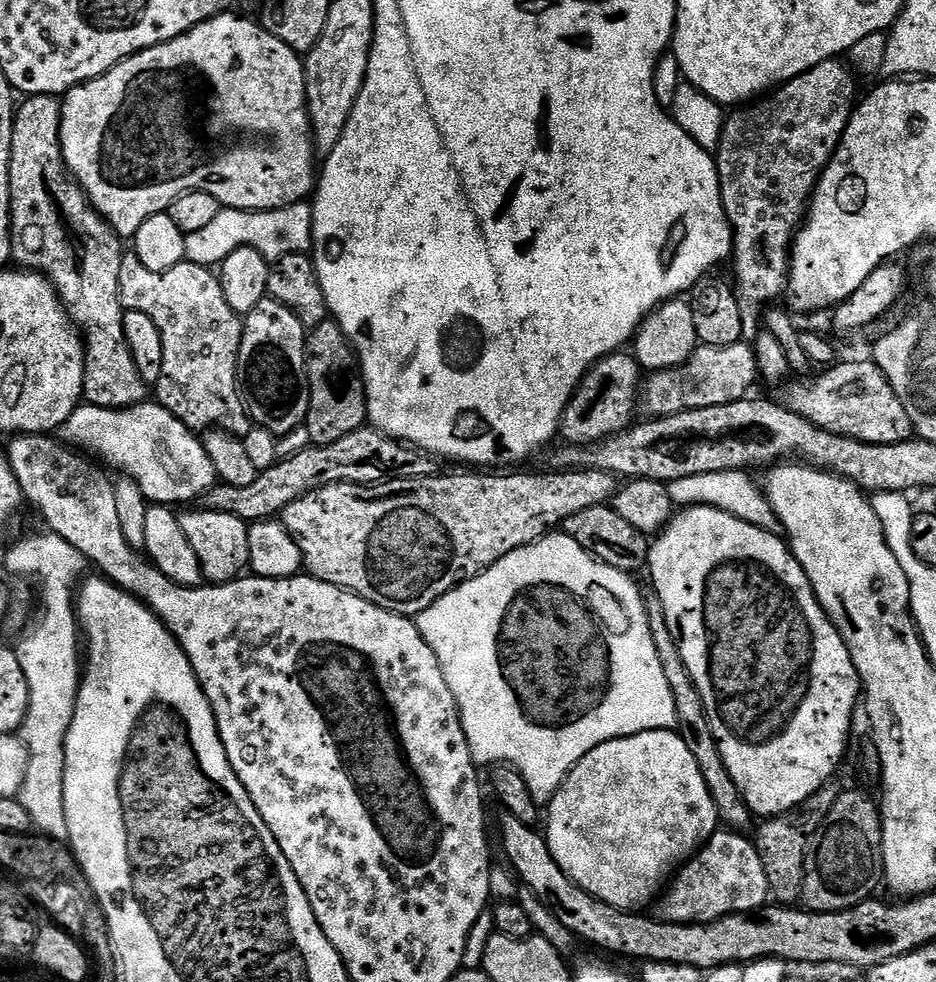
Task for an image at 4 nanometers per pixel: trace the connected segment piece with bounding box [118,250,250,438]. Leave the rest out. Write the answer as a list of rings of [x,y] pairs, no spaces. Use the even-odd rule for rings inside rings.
[[[128,250],[122,258],[122,270],[118,270],[118,290],[124,309],[146,314],[146,318],[150,318],[162,334],[162,374],[154,385],[154,396],[156,392],[155,399],[159,404],[197,434],[223,430],[243,438],[249,430],[250,421],[236,371],[244,321],[234,310],[230,310],[230,302],[226,302],[226,294],[222,294],[219,275],[212,268],[187,262],[165,272],[146,270],[135,251]]]

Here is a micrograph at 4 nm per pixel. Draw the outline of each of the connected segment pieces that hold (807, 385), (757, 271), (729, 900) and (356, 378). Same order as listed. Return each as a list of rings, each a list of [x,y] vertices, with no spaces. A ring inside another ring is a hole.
[[[875,361],[840,363],[821,371],[824,373],[812,382],[808,376],[791,379],[781,389],[784,406],[827,432],[871,445],[892,445],[911,439],[914,429],[909,412]]]
[[[839,59],[827,60],[806,70],[801,76],[787,80],[755,102],[737,107],[733,111],[736,113],[733,116],[731,113],[724,121],[722,138],[716,147],[714,159],[720,175],[722,202],[732,227],[730,260],[736,271],[734,291],[740,298],[745,333],[755,333],[756,323],[757,326],[761,323],[766,305],[779,301],[776,299],[779,296],[781,299],[787,293],[792,241],[806,219],[816,183],[836,153],[852,110],[858,103],[855,78],[853,69],[847,63]]]
[[[717,830],[707,844],[675,873],[671,881],[672,889],[670,884],[663,893],[664,901],[663,896],[659,901],[659,915],[672,924],[705,924],[723,916],[731,916],[733,912],[754,912],[757,908],[765,907],[770,900],[766,870],[762,866],[762,858],[758,858],[755,843],[744,836],[747,835],[736,830]]]
[[[324,320],[322,326],[314,326],[307,333],[306,363],[310,390],[306,427],[311,443],[338,442],[338,438],[346,438],[346,434],[354,434],[354,430],[365,427],[369,423],[368,395],[360,371],[360,357],[335,320]]]

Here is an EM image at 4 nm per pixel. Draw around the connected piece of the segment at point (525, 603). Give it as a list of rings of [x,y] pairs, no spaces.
[[[549,534],[524,548],[516,548],[489,568],[485,568],[473,580],[451,588],[445,596],[438,598],[438,602],[434,602],[415,617],[416,628],[422,638],[426,638],[430,650],[434,650],[438,666],[446,678],[446,686],[450,686],[450,694],[454,694],[456,709],[460,712],[460,721],[473,760],[480,766],[511,764],[520,771],[522,778],[526,778],[530,794],[541,806],[551,801],[552,795],[560,789],[570,770],[574,770],[574,766],[578,766],[578,762],[582,762],[582,758],[586,758],[590,750],[617,740],[620,736],[676,728],[674,694],[670,694],[670,685],[666,683],[666,670],[662,670],[662,662],[658,662],[658,650],[654,650],[654,638],[650,634],[650,622],[644,609],[644,596],[631,579],[633,577],[629,573],[596,559],[591,552],[578,546],[574,538],[563,534]]]

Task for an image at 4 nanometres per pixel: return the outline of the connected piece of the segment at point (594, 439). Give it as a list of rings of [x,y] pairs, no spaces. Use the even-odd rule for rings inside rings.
[[[621,350],[612,352],[594,364],[587,374],[582,378],[580,385],[574,390],[566,410],[560,419],[561,437],[565,436],[567,443],[572,446],[581,444],[599,444],[601,440],[616,435],[617,432],[623,432],[633,423],[632,415],[638,412],[638,397],[640,395],[640,386],[642,383],[642,369],[635,355],[631,351]]]

